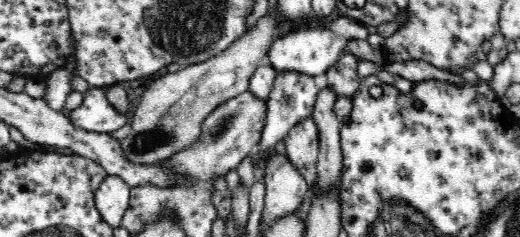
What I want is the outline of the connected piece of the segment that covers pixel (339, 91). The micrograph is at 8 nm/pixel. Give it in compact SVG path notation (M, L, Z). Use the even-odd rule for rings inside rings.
M342 54L339 60L327 70L325 87L333 89L337 96L353 96L363 82L363 78L357 74L358 64L359 59L354 54Z

